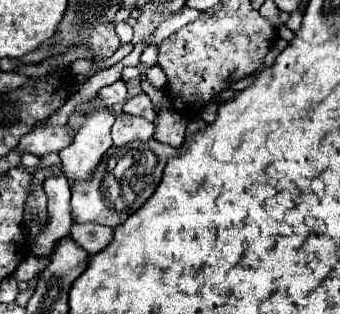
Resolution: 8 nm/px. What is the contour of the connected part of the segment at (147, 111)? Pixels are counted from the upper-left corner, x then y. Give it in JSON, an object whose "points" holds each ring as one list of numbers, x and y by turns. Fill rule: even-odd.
{"points":[[144,92,138,94,138,96,134,96,134,98,130,98,130,100,126,100,122,112,132,114,132,116,142,116,142,118,146,118,146,120,150,120,150,122,154,120,152,102,150,102,150,98,148,98]]}

